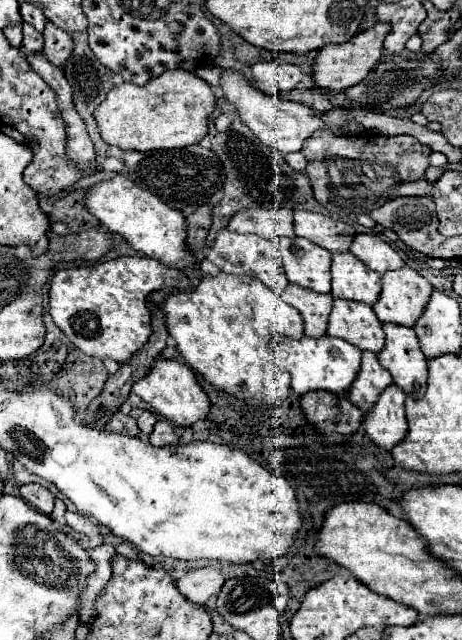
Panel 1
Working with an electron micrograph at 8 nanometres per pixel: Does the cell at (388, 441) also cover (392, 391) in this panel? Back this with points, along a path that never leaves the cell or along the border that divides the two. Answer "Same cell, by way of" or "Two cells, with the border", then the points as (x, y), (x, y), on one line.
Same cell, by way of (394, 434), (385, 420), (385, 400)

